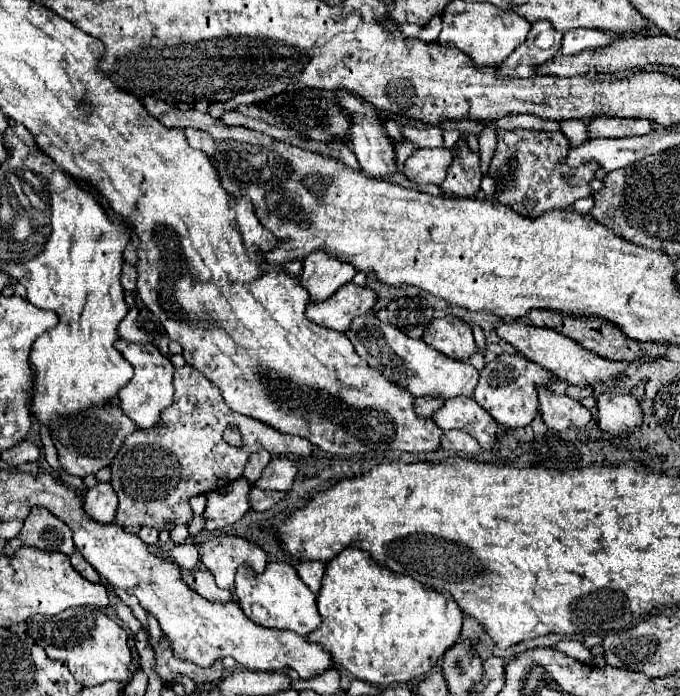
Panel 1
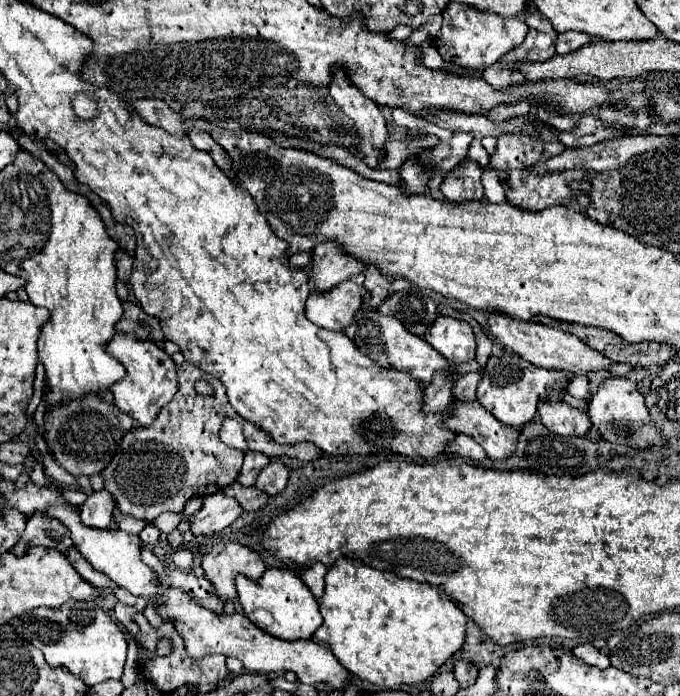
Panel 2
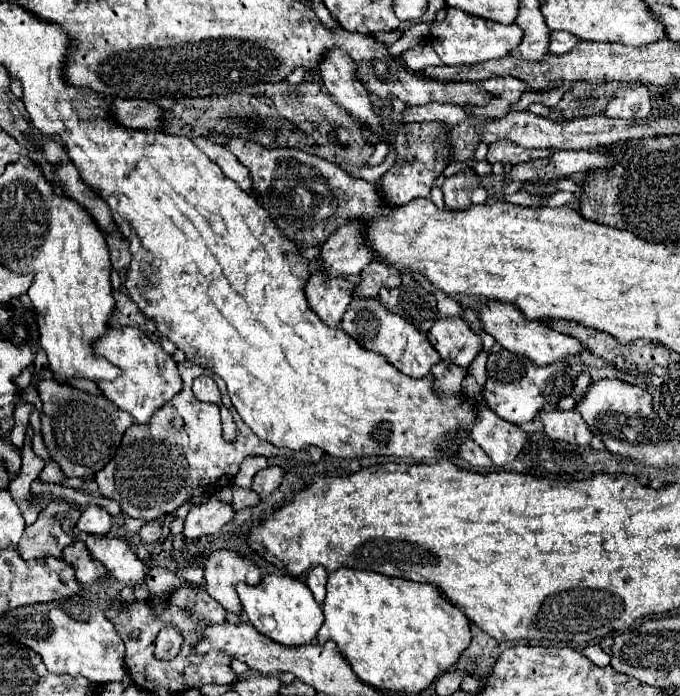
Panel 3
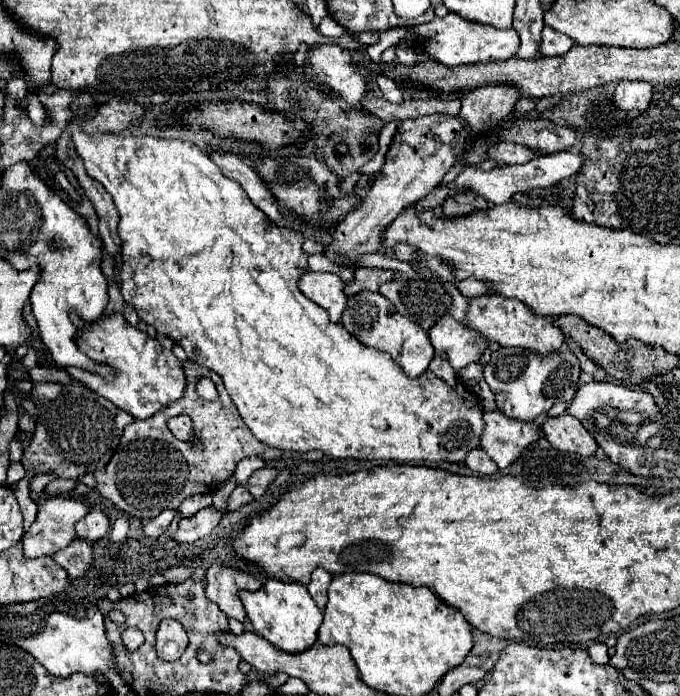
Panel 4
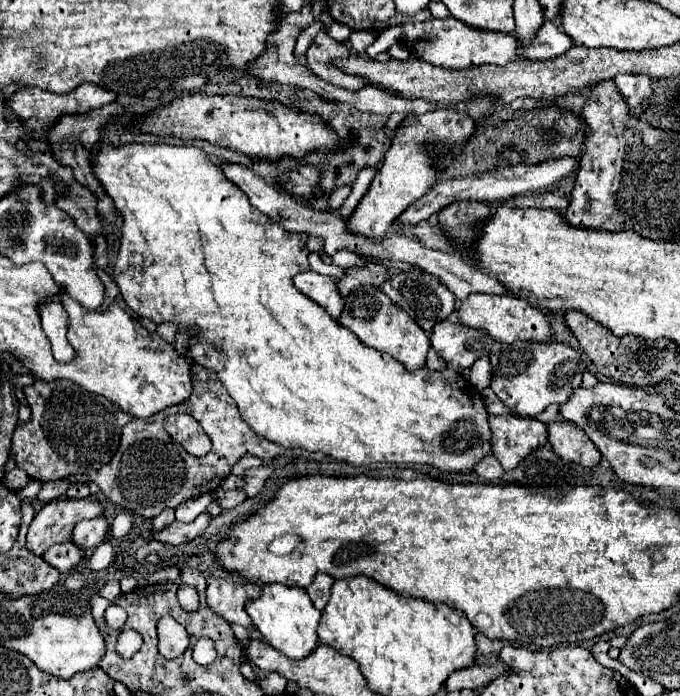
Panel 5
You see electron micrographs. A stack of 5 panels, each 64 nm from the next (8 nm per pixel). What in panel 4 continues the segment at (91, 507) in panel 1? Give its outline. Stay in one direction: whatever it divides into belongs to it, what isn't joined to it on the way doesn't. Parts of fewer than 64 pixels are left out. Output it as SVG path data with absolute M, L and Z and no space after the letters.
M92 508L92 512L84 520L80 520L76 524L76 536L80 540L86 540L86 542L98 542L98 540L102 540L108 530L110 530L110 520L98 508Z

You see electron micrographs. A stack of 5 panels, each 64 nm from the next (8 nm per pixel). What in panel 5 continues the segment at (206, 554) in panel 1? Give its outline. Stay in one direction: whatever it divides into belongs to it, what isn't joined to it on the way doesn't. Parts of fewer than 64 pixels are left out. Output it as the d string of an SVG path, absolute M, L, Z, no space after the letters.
M210 578L208 582L208 590L206 590L206 598L208 598L208 606L222 616L226 622L230 624L240 624L244 628L254 628L250 616L246 614L246 604L254 598L260 596L260 586L258 584L242 584L242 586L234 586L228 580L220 580L220 578Z

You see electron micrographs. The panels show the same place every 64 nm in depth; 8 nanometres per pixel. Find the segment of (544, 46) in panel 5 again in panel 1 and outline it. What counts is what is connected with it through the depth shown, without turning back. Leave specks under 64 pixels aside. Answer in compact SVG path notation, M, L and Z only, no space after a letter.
M570 30L564 34L562 38L562 54L576 54L582 52L586 48L600 48L604 44L608 44L612 40L612 36L604 34L604 32L596 32L596 30Z

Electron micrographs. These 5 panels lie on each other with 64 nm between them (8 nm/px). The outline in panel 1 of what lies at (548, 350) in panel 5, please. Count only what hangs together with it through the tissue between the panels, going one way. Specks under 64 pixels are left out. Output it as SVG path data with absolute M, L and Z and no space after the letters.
M500 354L496 358L492 358L484 370L480 372L480 382L474 390L474 400L486 410L490 412L490 416L494 416L494 420L498 424L502 424L504 428L524 428L528 426L536 414L538 414L538 388L550 388L558 378L540 368L538 364L532 364L530 360L526 360L522 354Z

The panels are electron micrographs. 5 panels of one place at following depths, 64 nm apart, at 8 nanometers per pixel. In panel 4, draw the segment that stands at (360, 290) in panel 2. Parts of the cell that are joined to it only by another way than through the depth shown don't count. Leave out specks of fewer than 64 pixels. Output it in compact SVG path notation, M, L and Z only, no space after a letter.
M308 270L304 276L300 276L298 288L312 302L316 302L324 310L328 310L332 322L340 320L340 316L346 308L346 296L344 296L344 282L336 274Z

